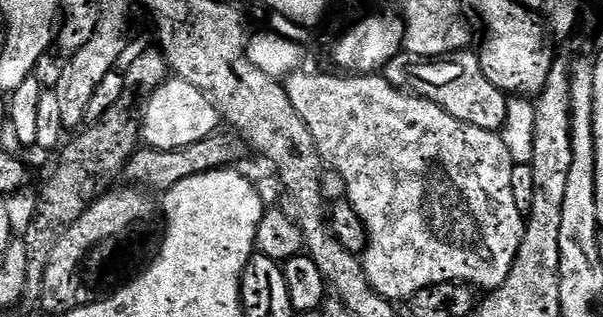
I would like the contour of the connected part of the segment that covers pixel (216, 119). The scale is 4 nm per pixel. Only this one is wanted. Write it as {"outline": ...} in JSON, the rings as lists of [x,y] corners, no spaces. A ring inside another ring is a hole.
{"outline":[[[172,77],[153,92],[143,113],[142,141],[153,150],[176,150],[197,144],[216,133],[221,126],[218,107],[207,95],[183,78]]]}

